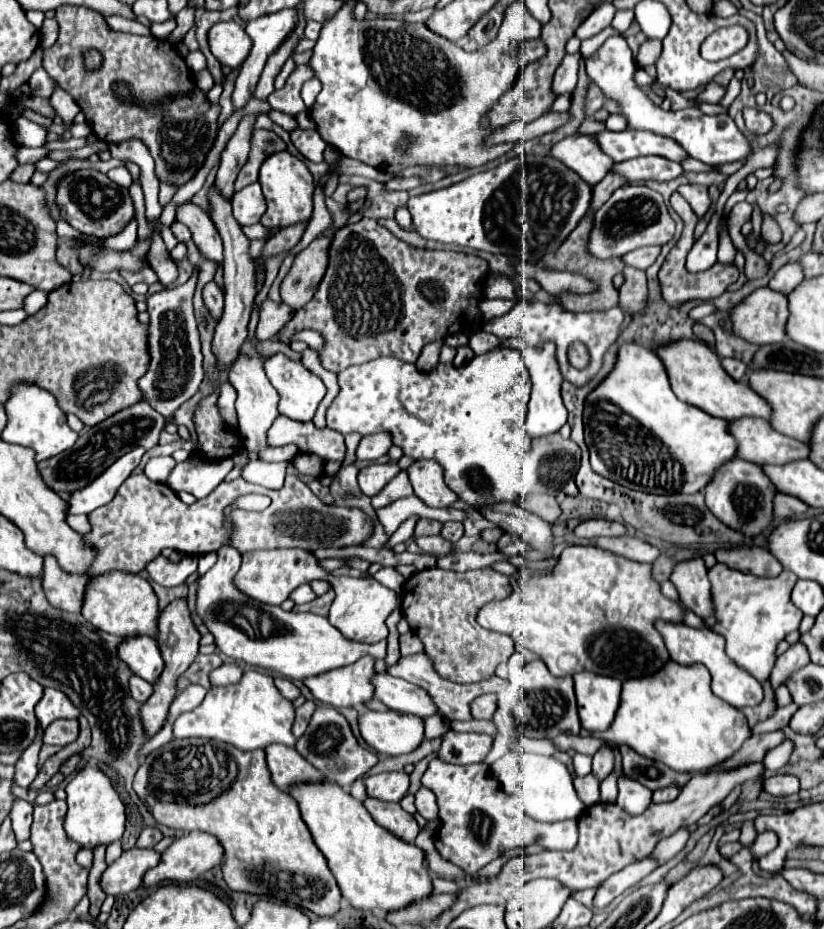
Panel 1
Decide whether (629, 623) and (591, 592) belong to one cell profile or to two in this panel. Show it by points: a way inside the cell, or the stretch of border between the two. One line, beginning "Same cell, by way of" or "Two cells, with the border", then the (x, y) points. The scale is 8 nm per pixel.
Same cell, by way of (612, 627), (597, 614)

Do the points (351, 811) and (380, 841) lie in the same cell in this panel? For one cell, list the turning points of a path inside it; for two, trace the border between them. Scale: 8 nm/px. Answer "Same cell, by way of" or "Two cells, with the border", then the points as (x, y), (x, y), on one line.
Same cell, by way of (375, 845)

